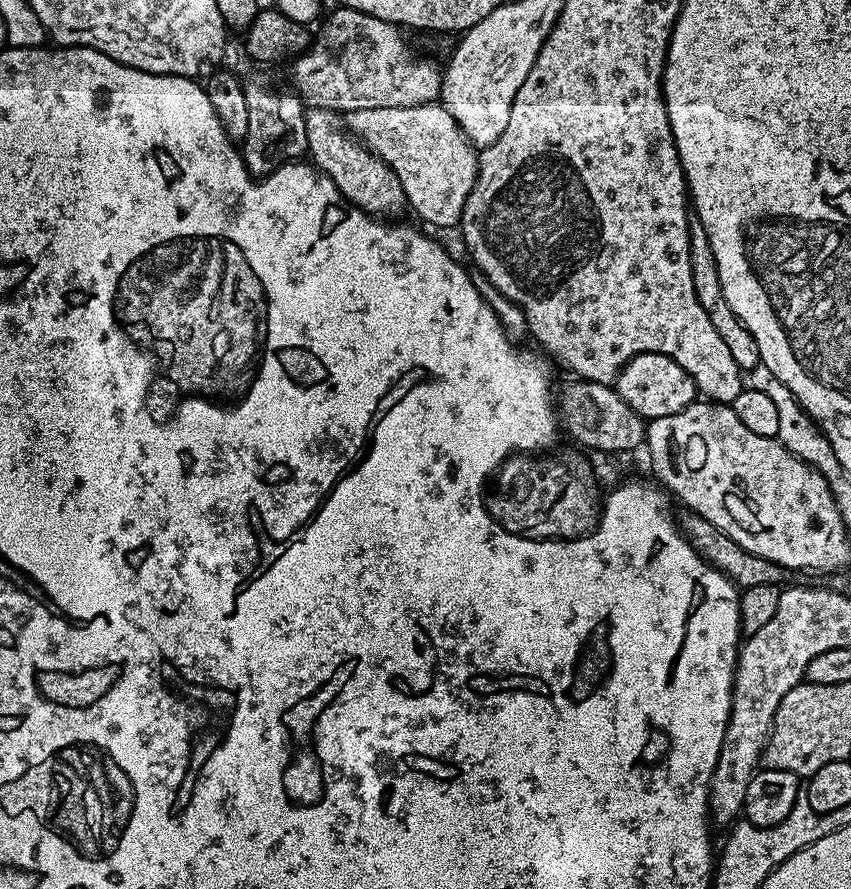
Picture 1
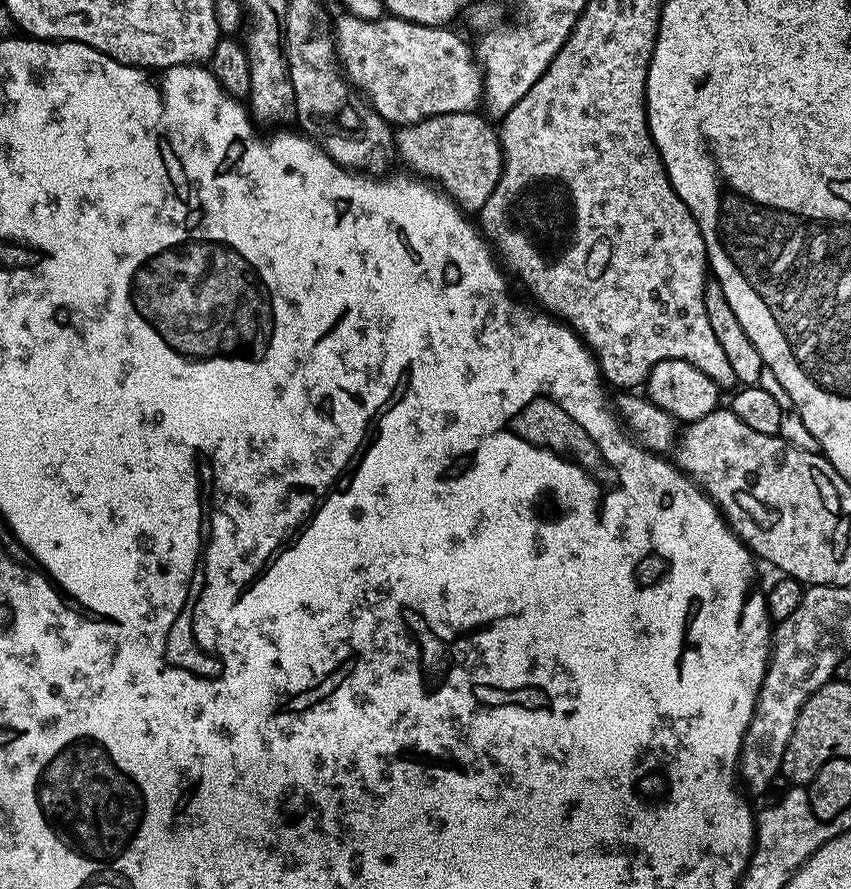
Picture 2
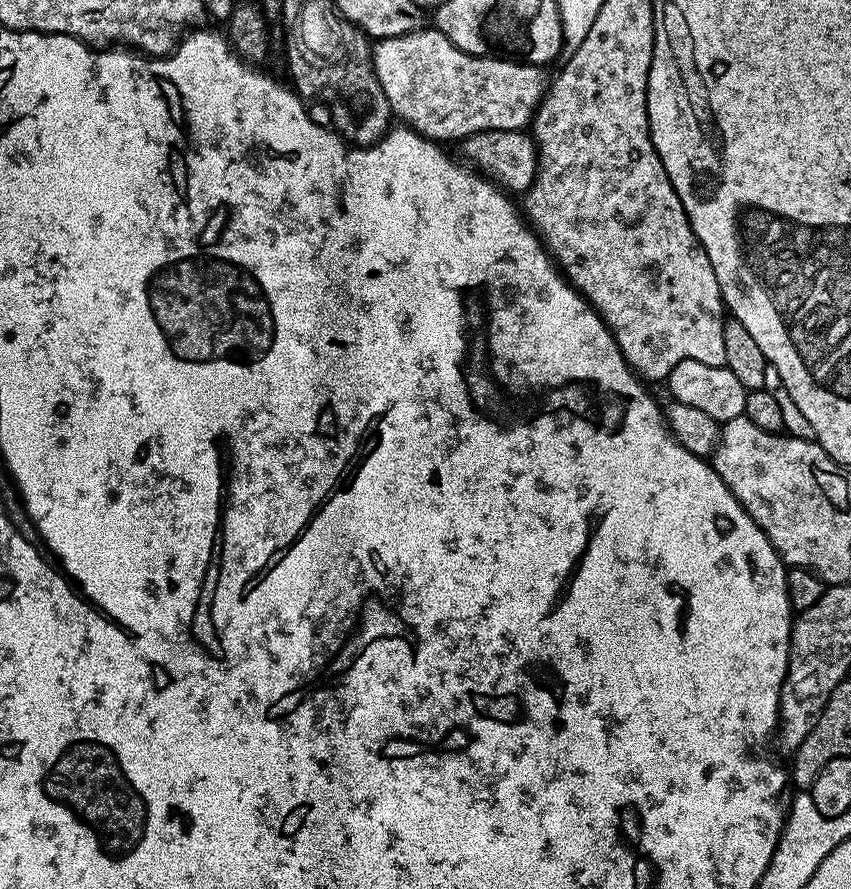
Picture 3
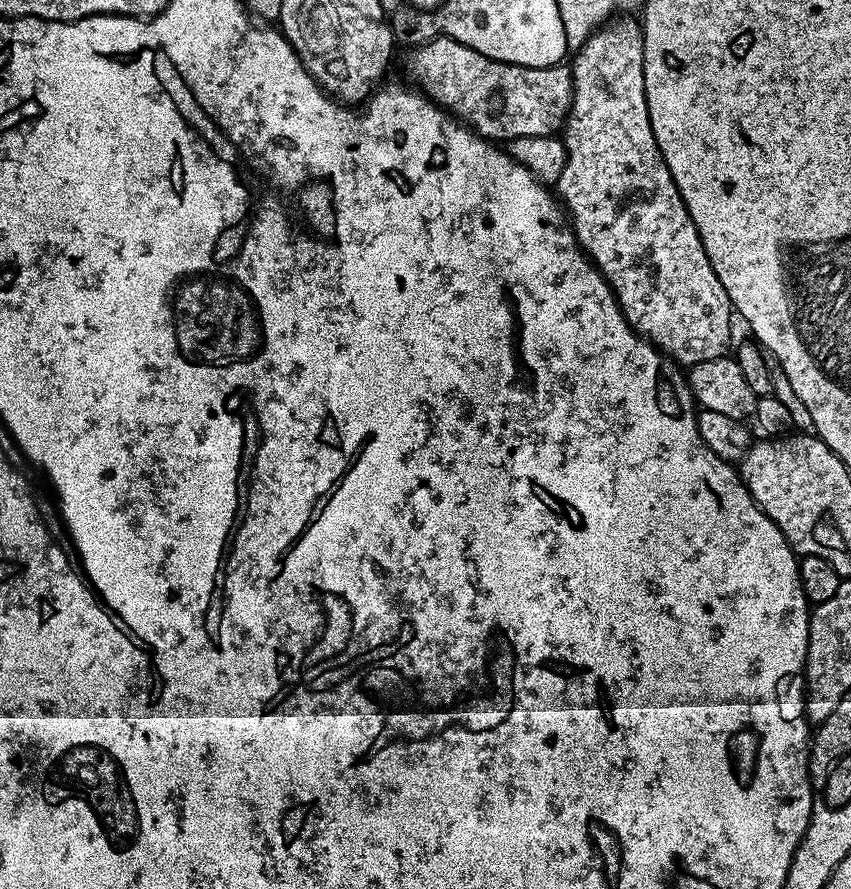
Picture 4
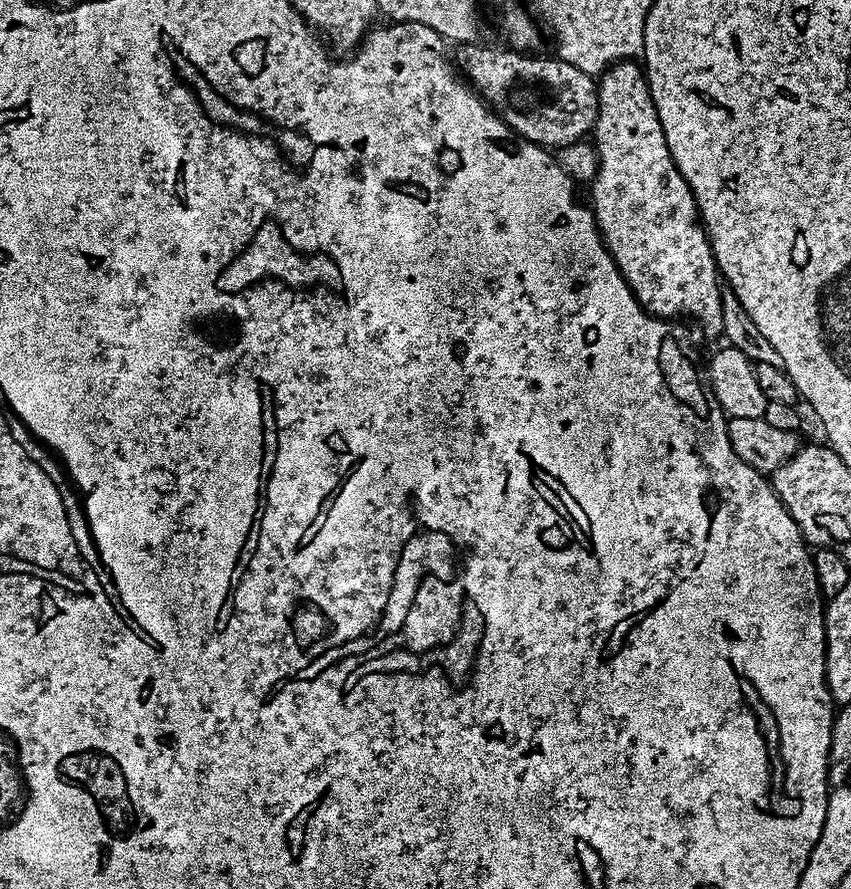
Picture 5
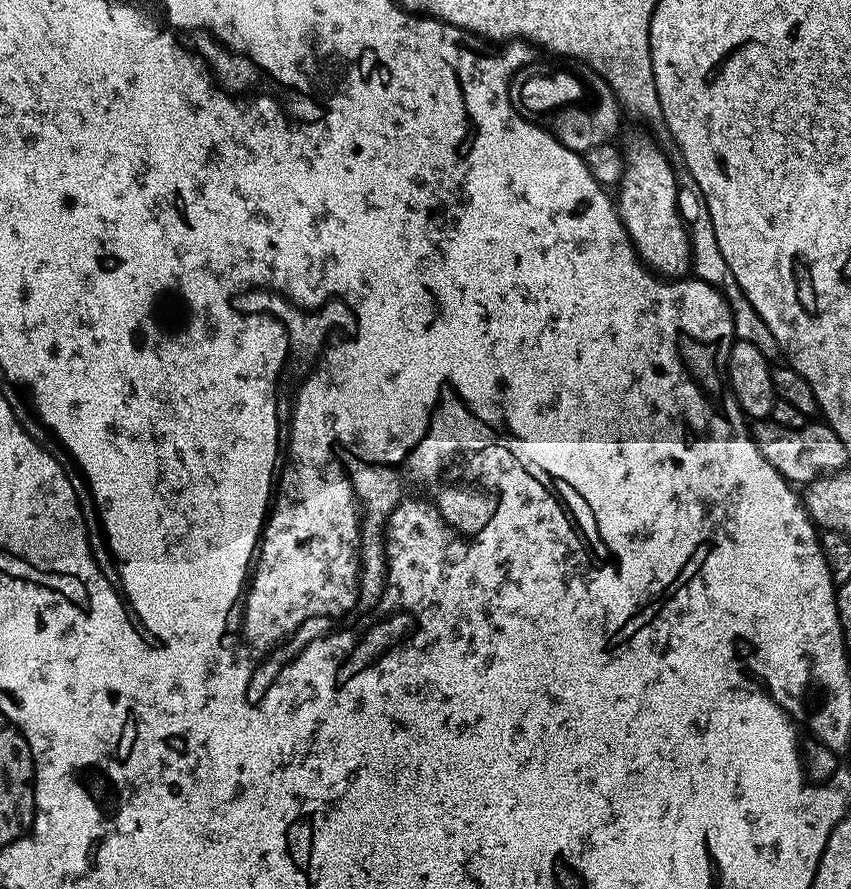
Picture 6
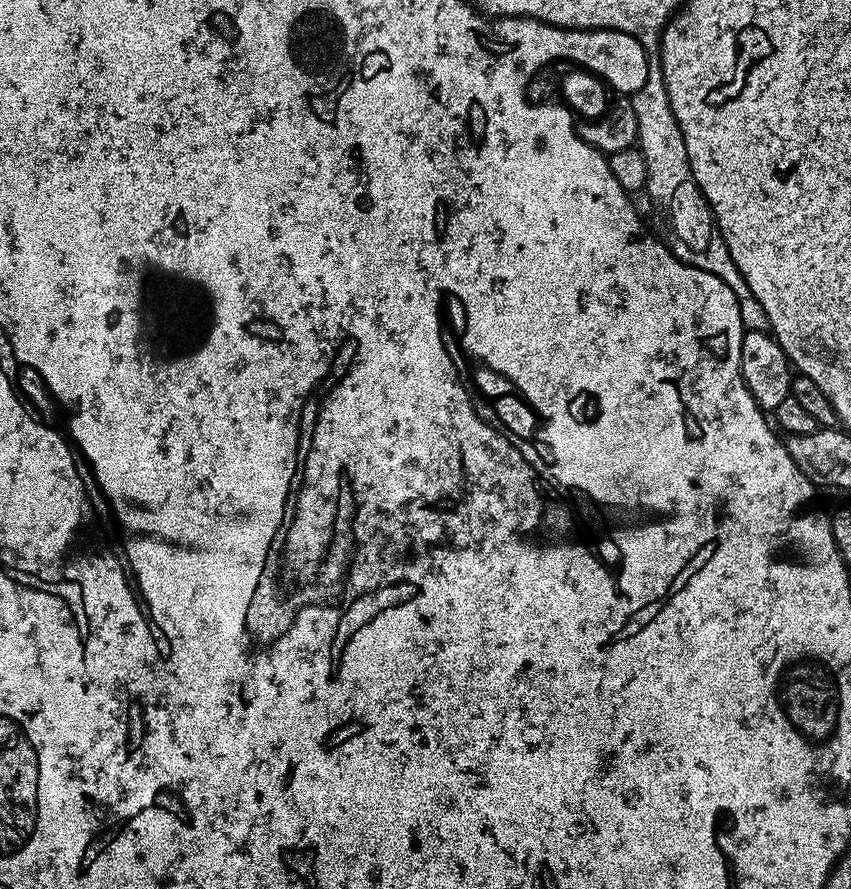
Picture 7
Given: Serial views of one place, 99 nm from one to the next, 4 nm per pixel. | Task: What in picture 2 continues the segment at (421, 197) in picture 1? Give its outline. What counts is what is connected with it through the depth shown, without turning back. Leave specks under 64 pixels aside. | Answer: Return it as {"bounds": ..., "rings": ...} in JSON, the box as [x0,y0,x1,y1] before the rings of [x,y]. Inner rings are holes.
{"bounds":[396,111,504,214],"rings":[[[479,111],[442,114],[434,118],[419,120],[416,124],[403,125],[396,132],[396,150],[399,159],[401,161],[404,159],[412,167],[409,169],[415,175],[427,178],[439,185],[468,214],[479,213],[486,198],[494,194],[494,186],[498,186],[498,178],[504,169],[504,148],[500,144],[499,131],[495,127],[491,128],[487,124],[489,121],[480,115]]]}

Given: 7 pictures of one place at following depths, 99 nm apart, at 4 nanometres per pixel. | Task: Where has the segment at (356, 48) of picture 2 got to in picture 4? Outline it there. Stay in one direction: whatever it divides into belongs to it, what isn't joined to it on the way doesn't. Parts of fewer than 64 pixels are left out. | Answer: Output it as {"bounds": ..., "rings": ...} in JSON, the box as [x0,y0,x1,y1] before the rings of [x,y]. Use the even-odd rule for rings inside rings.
{"bounds":[408,35,572,142],"rings":[[[437,35],[433,39],[429,44],[413,50],[408,60],[408,72],[412,75],[411,83],[418,86],[429,100],[439,104],[445,113],[471,126],[481,137],[492,142],[511,142],[519,136],[551,136],[561,131],[564,121],[568,119],[568,109],[572,107],[571,67],[559,63],[535,69],[534,66],[507,64],[488,58],[450,37]]]}

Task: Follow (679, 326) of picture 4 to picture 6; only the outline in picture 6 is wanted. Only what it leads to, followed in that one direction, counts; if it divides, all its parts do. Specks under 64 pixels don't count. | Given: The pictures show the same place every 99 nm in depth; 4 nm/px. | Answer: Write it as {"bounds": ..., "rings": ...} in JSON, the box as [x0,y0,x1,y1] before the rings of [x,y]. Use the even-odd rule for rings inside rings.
{"bounds":[614,140,692,278],"rings":[[[636,140],[624,152],[624,173],[615,193],[614,203],[628,237],[636,247],[636,253],[661,278],[684,278],[692,266],[692,247],[686,226],[678,210],[678,190],[681,185],[676,181],[676,172],[668,161],[668,156],[660,148],[655,148],[648,140]]]}

